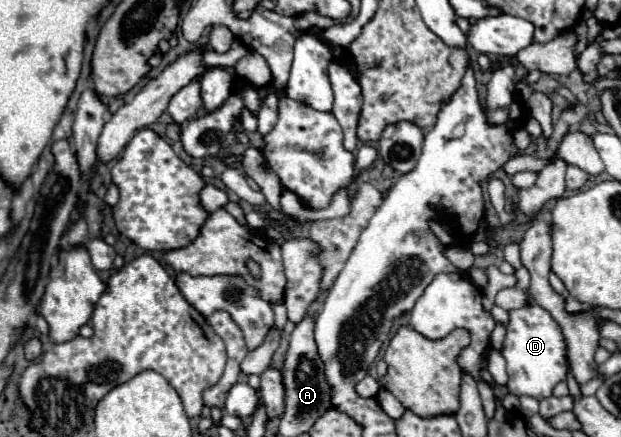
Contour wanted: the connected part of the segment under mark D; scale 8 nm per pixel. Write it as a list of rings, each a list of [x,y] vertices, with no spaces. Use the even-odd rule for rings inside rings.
[[[528,303],[526,307],[512,309],[510,321],[506,325],[506,339],[502,343],[500,353],[506,359],[508,371],[508,391],[516,397],[528,395],[534,399],[546,399],[552,395],[556,383],[566,379],[566,341],[560,331],[560,325],[552,319],[552,315],[540,305]]]

